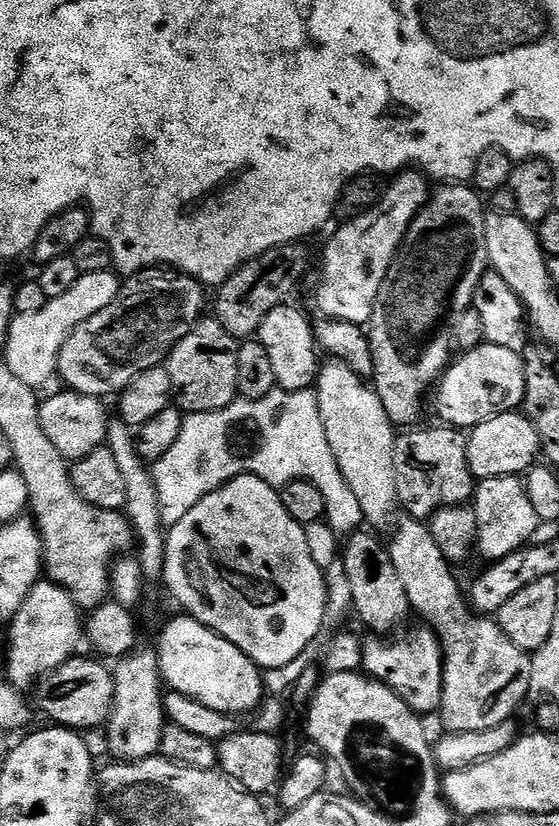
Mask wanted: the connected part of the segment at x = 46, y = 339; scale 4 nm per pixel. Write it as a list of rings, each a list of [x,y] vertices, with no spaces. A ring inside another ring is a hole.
[[[112,270],[98,274],[81,274],[78,282],[74,282],[74,286],[66,290],[66,294],[53,300],[48,299],[46,306],[42,306],[38,314],[13,316],[8,341],[2,349],[3,363],[8,364],[17,378],[26,382],[26,386],[43,389],[43,384],[51,376],[57,375],[58,358],[62,354],[62,346],[66,346],[66,338],[70,338],[70,334],[74,334],[74,330],[78,330],[78,326],[82,326],[86,318],[94,318],[98,310],[106,310],[106,306],[110,306],[110,302],[120,296],[121,287],[121,277]]]

